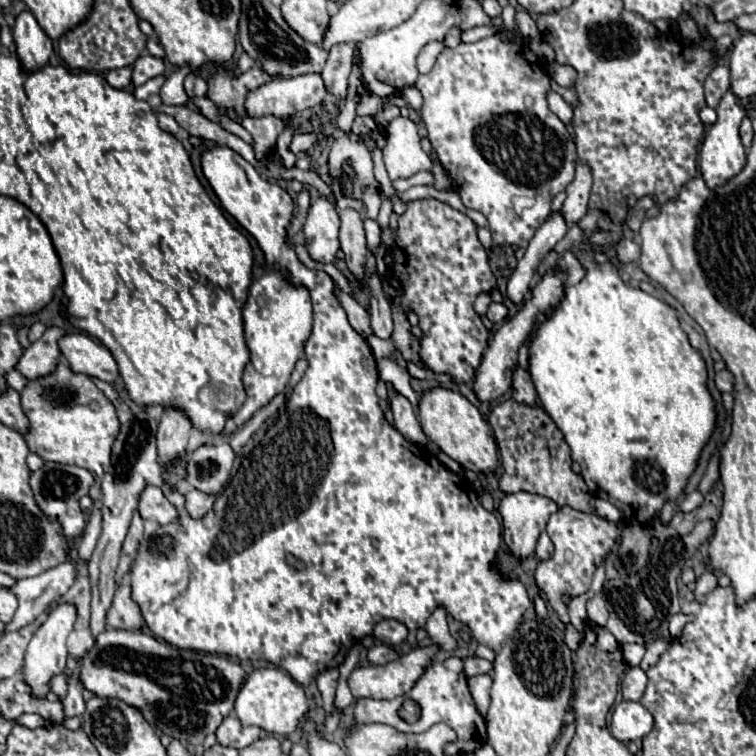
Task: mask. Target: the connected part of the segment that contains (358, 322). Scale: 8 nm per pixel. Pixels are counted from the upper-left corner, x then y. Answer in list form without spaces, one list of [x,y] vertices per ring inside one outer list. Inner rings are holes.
[[[337,292],[337,296],[341,298],[341,306],[345,306],[345,312],[347,312],[347,318],[351,322],[351,326],[365,338],[369,338],[373,334],[373,328],[371,328],[371,318],[369,318],[369,312],[359,306],[351,296],[343,294],[343,292]]]

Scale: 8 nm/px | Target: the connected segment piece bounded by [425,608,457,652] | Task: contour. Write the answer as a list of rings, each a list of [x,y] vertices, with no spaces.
[[[437,608],[437,610],[431,614],[429,622],[425,624],[425,630],[427,634],[429,634],[429,638],[431,638],[435,644],[441,646],[441,650],[445,650],[445,652],[453,652],[453,650],[455,650],[457,640],[449,634],[445,610]]]

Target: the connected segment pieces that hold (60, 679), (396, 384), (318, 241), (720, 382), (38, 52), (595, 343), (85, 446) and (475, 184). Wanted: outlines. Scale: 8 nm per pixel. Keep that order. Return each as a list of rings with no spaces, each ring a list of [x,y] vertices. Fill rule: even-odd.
[[[63,674],[53,676],[53,678],[49,680],[49,688],[63,700],[65,694],[67,694],[67,680],[65,680],[65,676],[63,676]]]
[[[383,358],[377,361],[379,378],[413,403],[414,410],[418,413],[418,393],[410,385],[410,375],[406,368],[391,369],[391,359]]]
[[[327,198],[311,204],[303,226],[305,248],[313,262],[335,264],[339,252],[339,216]]]
[[[721,370],[721,372],[715,376],[715,384],[717,384],[717,388],[719,388],[721,394],[733,390],[733,378],[731,378],[731,374],[729,374],[727,370]]]
[[[23,10],[13,26],[13,38],[17,44],[17,56],[25,70],[39,70],[49,62],[53,52],[53,40],[39,26],[31,10]]]
[[[583,248],[575,256],[579,258],[581,266],[585,268],[585,276],[577,286],[565,288],[563,300],[553,308],[553,312],[549,312],[549,318],[537,328],[535,336],[531,338],[531,342],[529,342],[529,374],[531,374],[533,386],[537,390],[539,404],[545,408],[545,412],[553,418],[557,428],[563,432],[563,438],[571,448],[571,458],[581,464],[581,476],[583,476],[585,484],[589,486],[589,492],[597,498],[609,500],[619,510],[623,510],[625,522],[639,522],[643,526],[649,526],[657,518],[655,514],[663,508],[663,504],[667,500],[675,500],[683,492],[687,478],[691,476],[691,472],[697,466],[701,448],[705,446],[705,442],[709,440],[709,436],[713,432],[715,408],[713,408],[713,398],[707,392],[707,384],[705,384],[707,382],[705,362],[697,354],[697,350],[689,344],[687,334],[679,326],[675,310],[667,302],[663,302],[651,294],[645,294],[641,288],[629,286],[621,278],[619,268],[613,262],[597,264],[593,250]]]
[[[61,358],[59,366],[53,374],[45,376],[45,378],[31,380],[25,386],[25,390],[21,392],[21,404],[23,404],[23,410],[29,418],[29,422],[31,422],[29,434],[25,436],[27,446],[31,448],[31,452],[39,454],[45,462],[75,464],[75,466],[81,466],[81,468],[87,468],[87,470],[95,472],[97,476],[101,476],[105,472],[105,468],[111,462],[113,442],[119,434],[119,420],[117,420],[115,406],[111,404],[111,400],[91,382],[89,376],[73,372],[69,362],[65,358]]]
[[[493,34],[473,44],[461,42],[457,48],[445,48],[433,70],[421,76],[419,90],[423,94],[423,120],[429,130],[431,146],[443,168],[449,172],[453,190],[467,208],[479,210],[487,218],[495,245],[527,248],[536,230],[549,216],[553,196],[573,182],[575,166],[579,162],[575,144],[569,142],[567,126],[549,110],[549,72],[541,66],[529,46],[525,56],[523,38],[521,42],[515,42],[505,40],[501,34]]]

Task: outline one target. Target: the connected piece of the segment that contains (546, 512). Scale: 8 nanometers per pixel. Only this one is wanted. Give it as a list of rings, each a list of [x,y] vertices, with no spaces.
[[[507,494],[499,502],[499,514],[503,518],[503,540],[507,548],[519,558],[533,554],[541,530],[545,530],[549,516],[557,510],[559,506],[551,498],[539,494]]]

